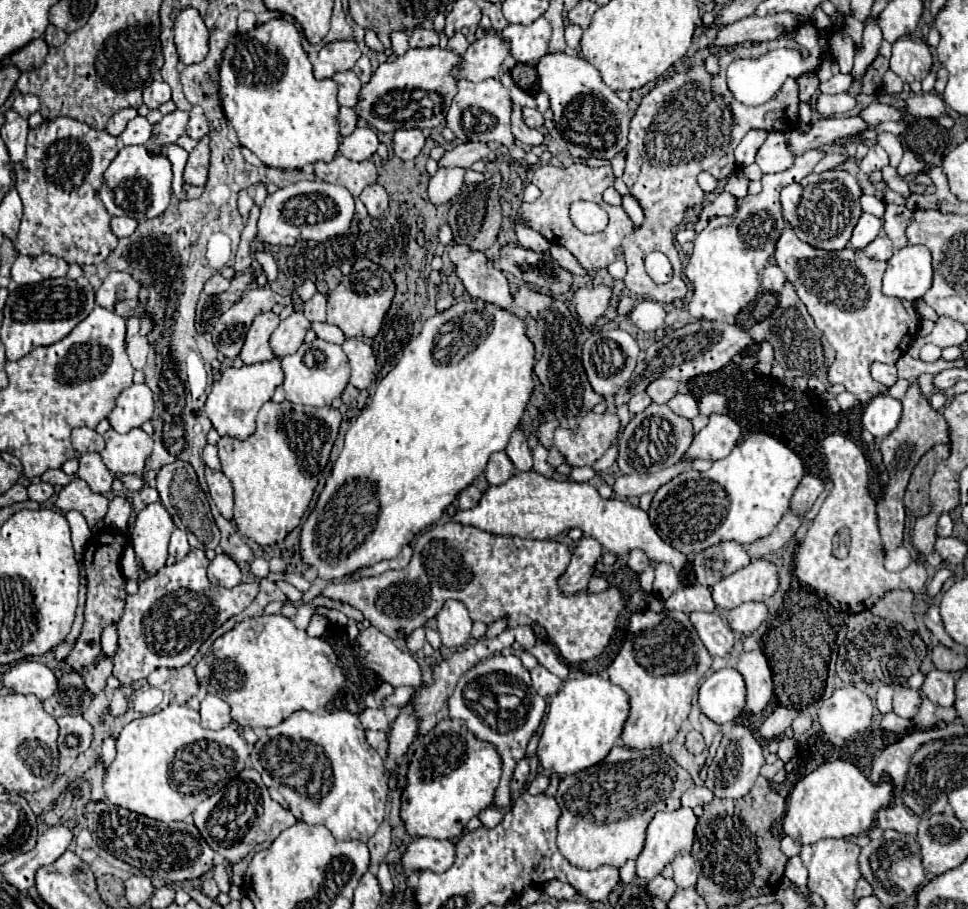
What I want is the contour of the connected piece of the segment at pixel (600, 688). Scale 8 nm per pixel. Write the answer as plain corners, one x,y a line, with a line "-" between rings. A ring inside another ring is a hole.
607,670
597,674
579,672
578,678
567,678
562,690
558,690
548,704
544,730
538,740
538,760
542,768
566,776
598,764
618,742
628,712
628,694
610,682

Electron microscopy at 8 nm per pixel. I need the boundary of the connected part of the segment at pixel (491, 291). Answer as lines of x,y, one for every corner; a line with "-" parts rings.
456,244
450,250
450,260
456,266
456,274
462,280
466,292
474,300
484,300
502,308
512,306
512,292
508,278
502,270
494,268
484,252
472,252
468,246

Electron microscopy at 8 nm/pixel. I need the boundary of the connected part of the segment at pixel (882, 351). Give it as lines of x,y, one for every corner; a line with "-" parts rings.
786,228
780,236
774,258
836,352
834,364
828,368
828,382
842,384
862,404
878,394
886,394
888,388
872,380
868,366
874,360
896,362
908,350
920,322
910,302
882,294
886,262
866,258
864,250
852,250
850,246
842,250
818,250
802,242
792,228

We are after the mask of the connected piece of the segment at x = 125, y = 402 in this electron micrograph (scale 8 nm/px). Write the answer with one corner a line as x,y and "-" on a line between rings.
132,384
124,392
120,392
116,408
110,412
108,420
116,432
126,434
132,428
138,428
144,422
148,422
152,414
154,414
152,390
146,384

